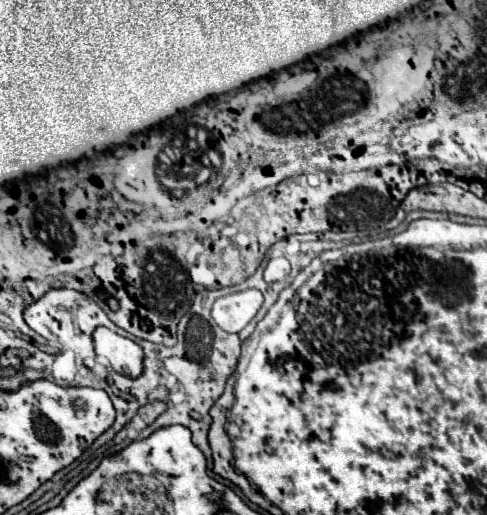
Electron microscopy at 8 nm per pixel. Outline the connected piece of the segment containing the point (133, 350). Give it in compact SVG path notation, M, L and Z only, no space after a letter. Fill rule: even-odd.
M99 327L93 333L93 343L95 343L95 353L99 357L105 357L117 373L123 373L127 377L141 375L143 349L135 341L117 335L107 327Z

